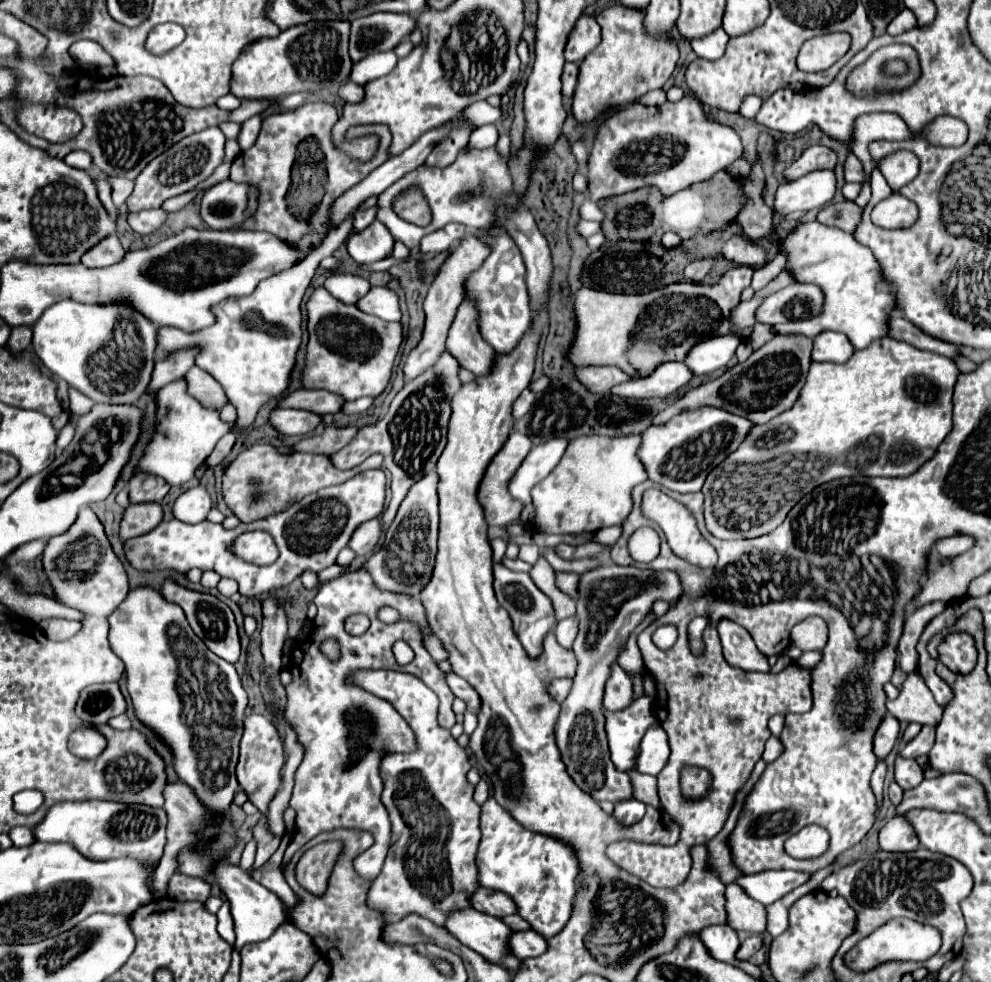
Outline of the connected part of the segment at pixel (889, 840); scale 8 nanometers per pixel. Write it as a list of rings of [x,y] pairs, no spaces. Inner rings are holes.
[[[894,816],[880,830],[880,850],[912,852],[912,850],[918,850],[918,846],[920,846],[920,842],[918,842],[912,826],[908,826],[908,822],[900,816]]]

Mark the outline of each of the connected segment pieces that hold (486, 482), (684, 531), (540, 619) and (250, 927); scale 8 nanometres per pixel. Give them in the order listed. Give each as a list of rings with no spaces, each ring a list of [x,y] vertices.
[[[512,432],[508,442],[502,446],[502,450],[490,462],[490,466],[488,466],[486,474],[484,474],[484,480],[480,482],[480,490],[478,490],[478,500],[484,506],[484,514],[486,514],[488,526],[504,528],[508,524],[520,522],[520,514],[522,514],[524,504],[516,502],[516,498],[512,498],[508,494],[508,482],[510,482],[512,474],[516,474],[516,470],[520,468],[520,464],[524,462],[524,458],[528,456],[530,450],[532,450],[532,440],[528,436],[524,436],[524,434],[520,434],[520,432]]]
[[[646,490],[644,500],[642,500],[642,512],[646,518],[652,518],[662,528],[672,552],[678,558],[684,558],[686,562],[700,566],[700,568],[714,568],[716,566],[716,558],[718,558],[716,548],[702,538],[702,534],[696,526],[696,518],[692,518],[692,512],[682,502],[676,502],[674,498],[666,496],[662,490]]]
[[[494,564],[494,592],[496,592],[500,606],[504,606],[508,610],[508,614],[514,622],[514,632],[520,638],[526,654],[530,658],[540,656],[546,634],[556,626],[552,600],[532,582],[532,578],[528,574],[512,572],[502,564]]]
[[[220,864],[220,866],[216,866],[214,876],[216,876],[218,886],[222,888],[222,892],[226,894],[226,898],[230,902],[230,910],[232,910],[232,918],[234,918],[234,930],[236,930],[236,950],[240,950],[244,944],[262,942],[262,940],[270,938],[288,920],[284,902],[274,892],[270,892],[268,888],[254,882],[248,876],[248,872],[240,870],[238,866]]]

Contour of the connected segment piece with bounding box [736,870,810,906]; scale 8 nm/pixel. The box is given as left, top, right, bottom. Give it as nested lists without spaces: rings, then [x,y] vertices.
[[[766,870],[760,874],[746,874],[744,878],[736,880],[748,896],[762,904],[772,904],[778,902],[784,894],[792,892],[800,884],[804,884],[810,876],[794,870]]]

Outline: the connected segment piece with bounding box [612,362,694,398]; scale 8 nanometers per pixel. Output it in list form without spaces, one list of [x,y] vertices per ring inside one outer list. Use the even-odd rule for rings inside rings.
[[[664,362],[646,378],[634,378],[630,382],[612,388],[612,394],[626,398],[666,398],[678,392],[694,378],[692,370],[684,362]]]

